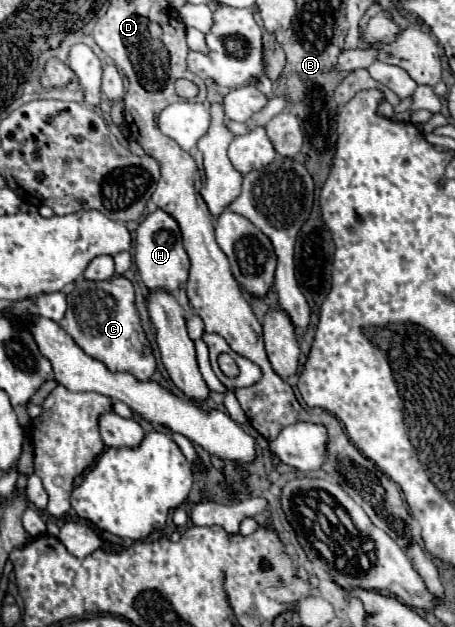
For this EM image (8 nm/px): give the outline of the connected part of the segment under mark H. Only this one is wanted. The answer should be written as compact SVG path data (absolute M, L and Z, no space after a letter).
M162 209L150 213L136 231L136 265L146 289L164 289L174 291L182 281L188 279L188 255L182 245L182 235L178 223Z

